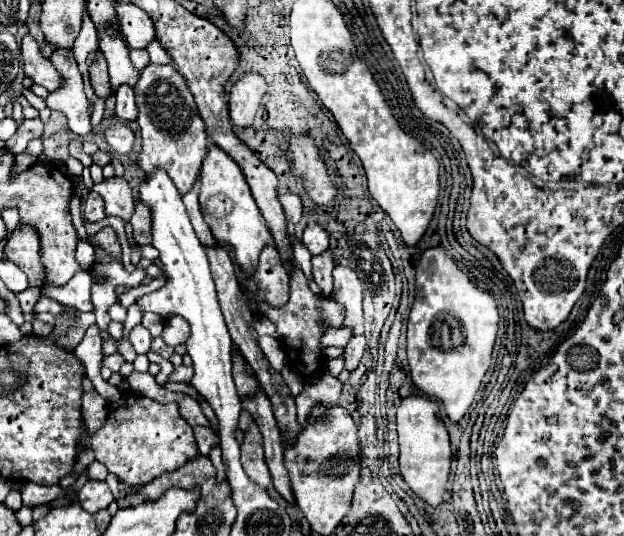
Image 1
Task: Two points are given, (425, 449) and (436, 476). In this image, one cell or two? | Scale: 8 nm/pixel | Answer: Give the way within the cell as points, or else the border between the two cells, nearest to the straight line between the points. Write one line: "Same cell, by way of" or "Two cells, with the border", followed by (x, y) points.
Same cell, by way of (428, 463)

